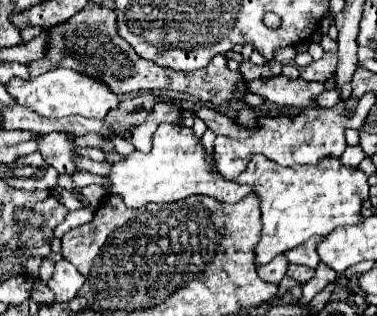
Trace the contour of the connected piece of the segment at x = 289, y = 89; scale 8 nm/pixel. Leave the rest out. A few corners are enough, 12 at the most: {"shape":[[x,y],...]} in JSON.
{"shape":[[285,75],[253,79],[243,91],[265,101],[307,109],[323,93],[321,83]]}

